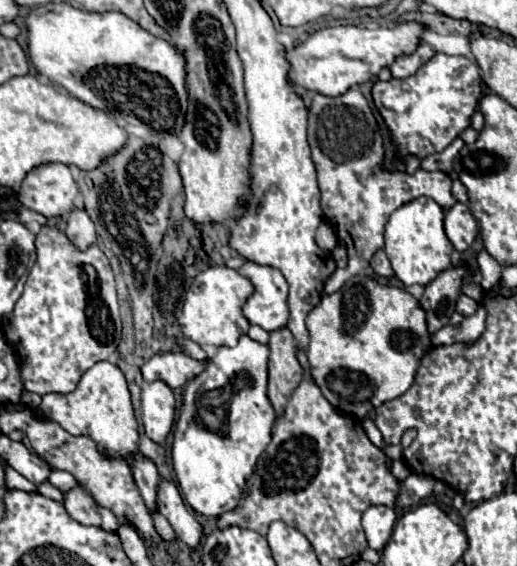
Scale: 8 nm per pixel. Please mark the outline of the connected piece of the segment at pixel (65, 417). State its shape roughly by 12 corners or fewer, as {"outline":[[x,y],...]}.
{"outline":[[108,360],[40,410],[126,458],[138,448],[126,378]]}

